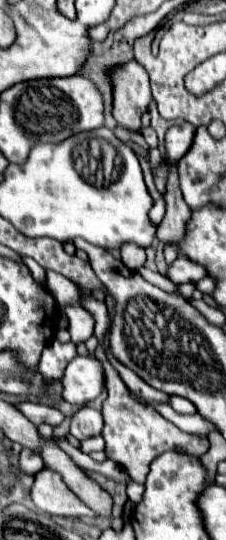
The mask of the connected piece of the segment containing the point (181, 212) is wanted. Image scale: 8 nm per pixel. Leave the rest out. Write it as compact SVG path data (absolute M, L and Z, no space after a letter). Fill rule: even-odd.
M169 163L169 177L167 177L167 189L163 193L165 199L165 217L157 227L157 239L161 243L177 243L181 241L181 233L185 233L185 225L191 217L191 209L183 201L181 189L179 189L179 177L177 177L177 163Z

